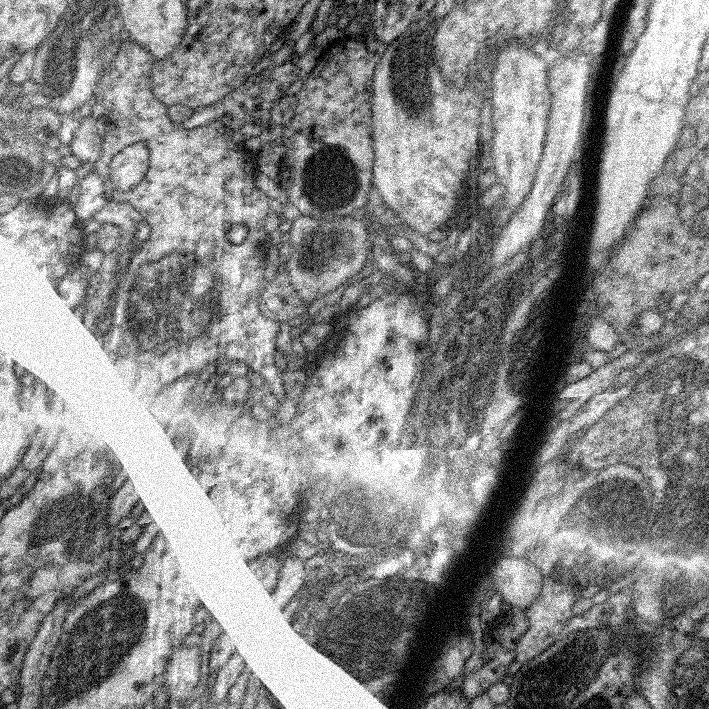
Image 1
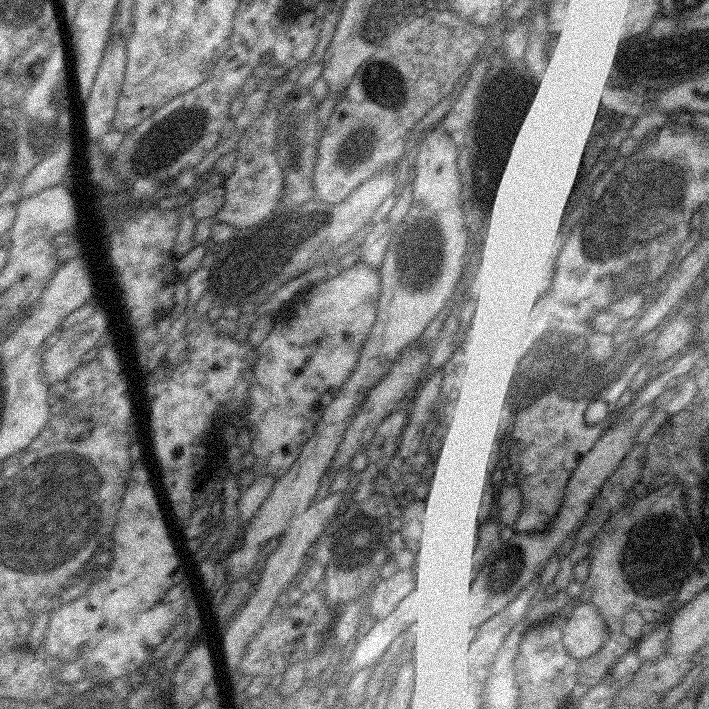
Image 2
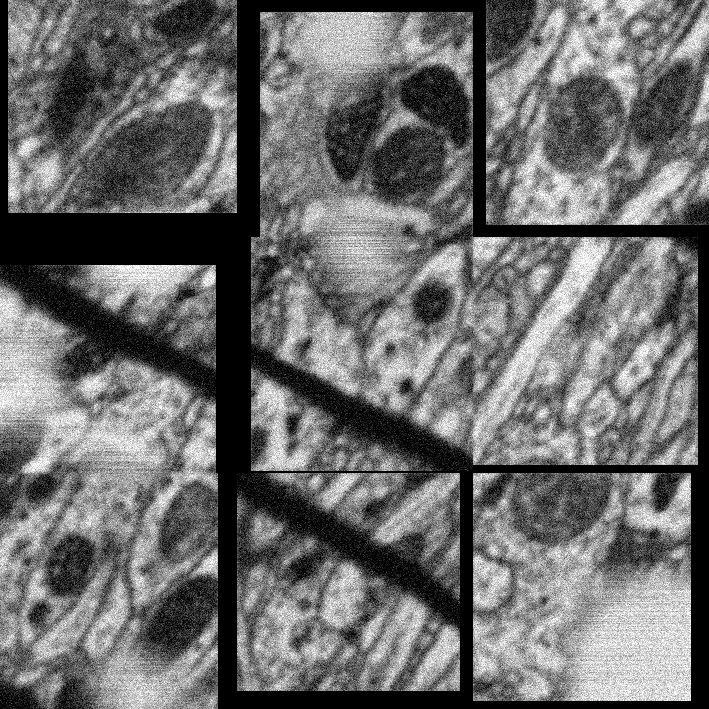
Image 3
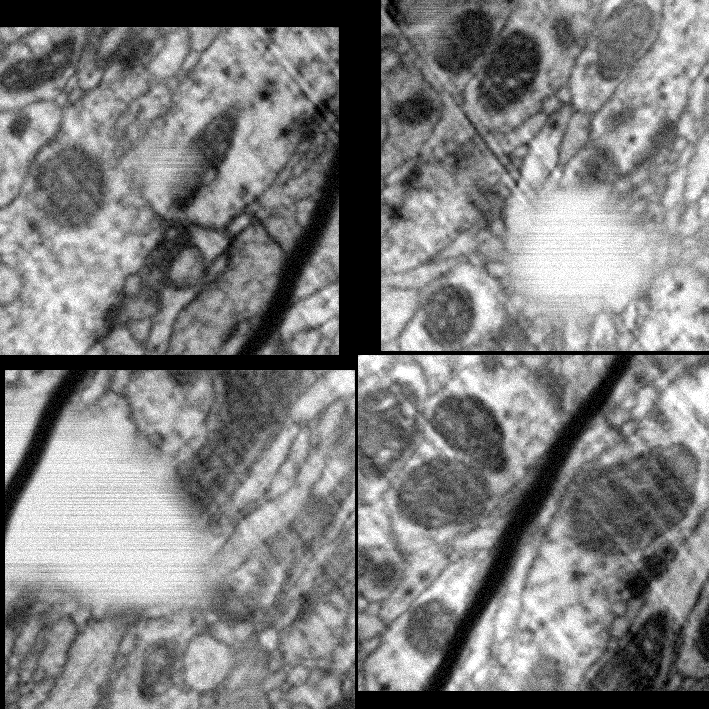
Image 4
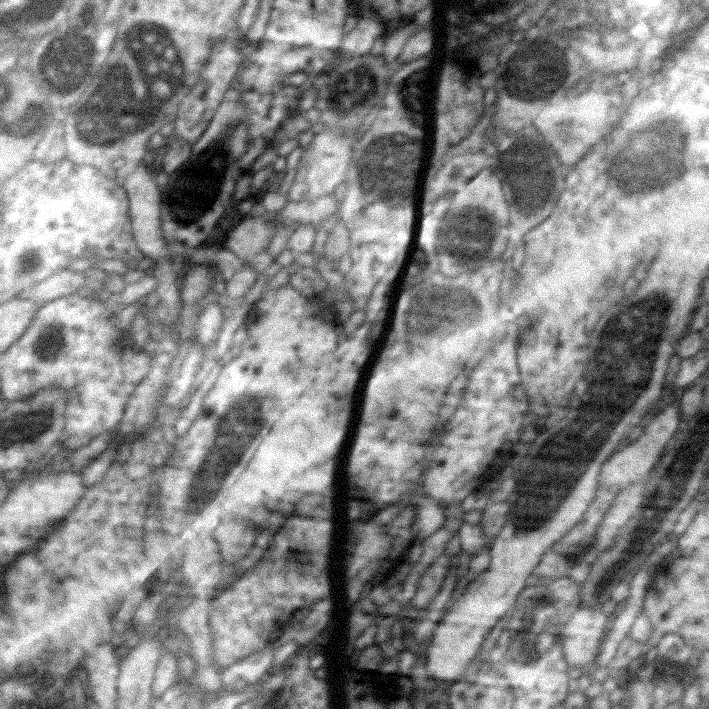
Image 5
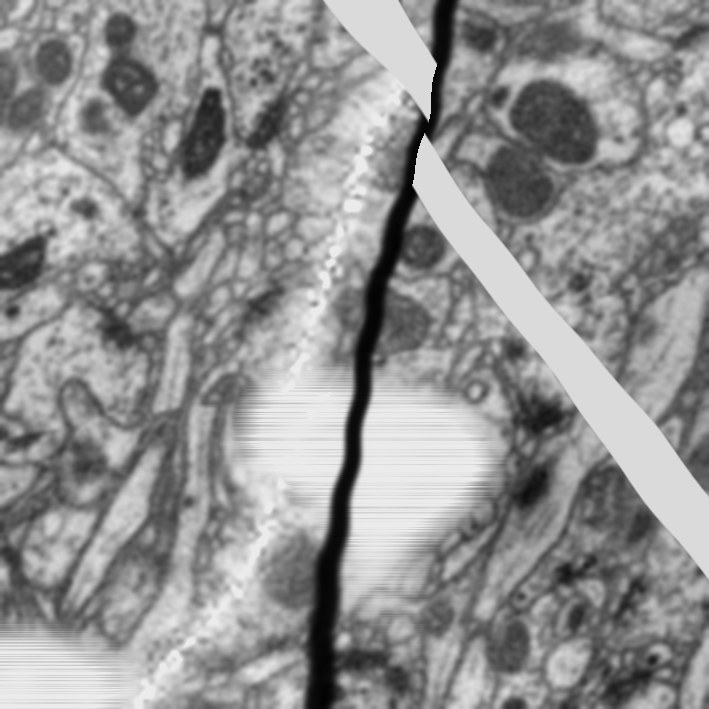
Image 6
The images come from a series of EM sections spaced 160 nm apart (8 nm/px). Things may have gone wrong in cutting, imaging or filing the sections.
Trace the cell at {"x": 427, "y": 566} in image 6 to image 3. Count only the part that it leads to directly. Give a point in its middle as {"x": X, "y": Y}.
{"x": 682, "y": 394}

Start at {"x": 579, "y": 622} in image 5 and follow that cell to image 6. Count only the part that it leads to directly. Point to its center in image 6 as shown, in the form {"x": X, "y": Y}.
{"x": 566, "y": 669}

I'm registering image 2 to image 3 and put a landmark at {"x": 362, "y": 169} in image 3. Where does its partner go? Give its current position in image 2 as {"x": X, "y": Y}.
{"x": 310, "y": 159}

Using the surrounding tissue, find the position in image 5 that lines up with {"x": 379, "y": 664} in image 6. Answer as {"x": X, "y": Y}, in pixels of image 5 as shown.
{"x": 395, "y": 651}

